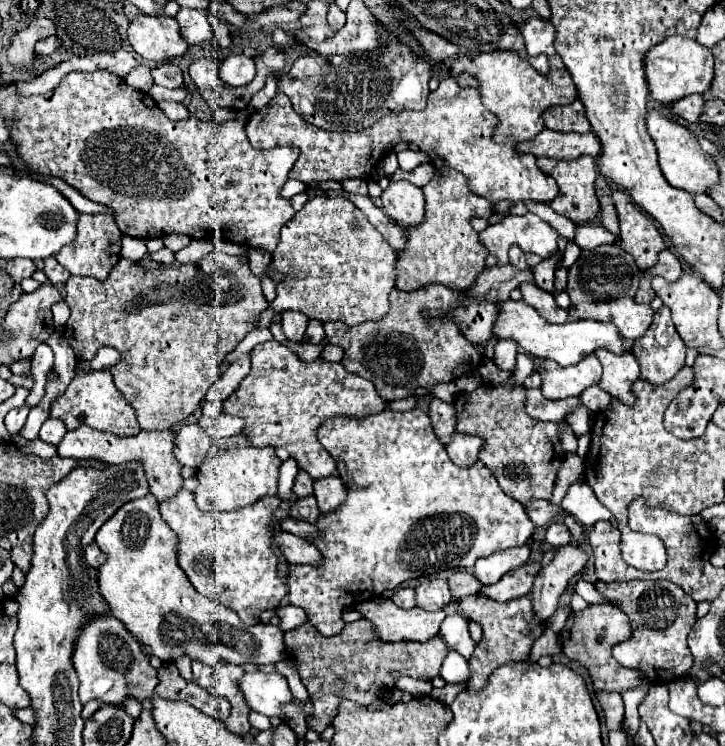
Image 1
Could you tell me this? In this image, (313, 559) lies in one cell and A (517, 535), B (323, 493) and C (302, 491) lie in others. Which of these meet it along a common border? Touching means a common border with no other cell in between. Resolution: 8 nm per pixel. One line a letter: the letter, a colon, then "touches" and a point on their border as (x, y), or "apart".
A: touches (312, 565)
B: apart
C: apart

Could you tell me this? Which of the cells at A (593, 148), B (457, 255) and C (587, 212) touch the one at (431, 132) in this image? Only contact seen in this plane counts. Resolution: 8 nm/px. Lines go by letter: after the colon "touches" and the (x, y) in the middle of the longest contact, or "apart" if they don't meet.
A: touches (524, 151)
B: touches (467, 183)
C: touches (549, 175)

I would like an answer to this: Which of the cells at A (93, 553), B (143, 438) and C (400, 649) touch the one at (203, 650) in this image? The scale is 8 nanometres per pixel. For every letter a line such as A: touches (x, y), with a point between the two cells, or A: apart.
A: touches (102, 551)
B: touches (154, 496)
C: touches (285, 645)

